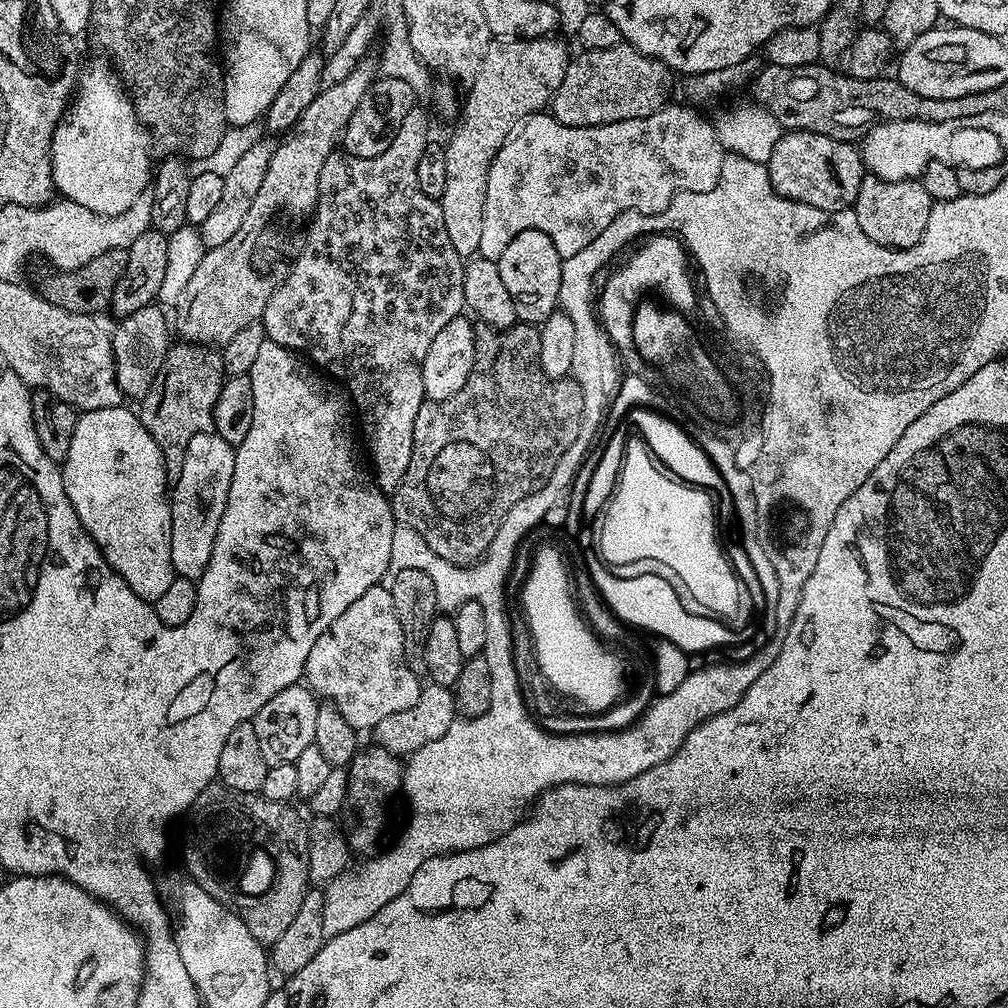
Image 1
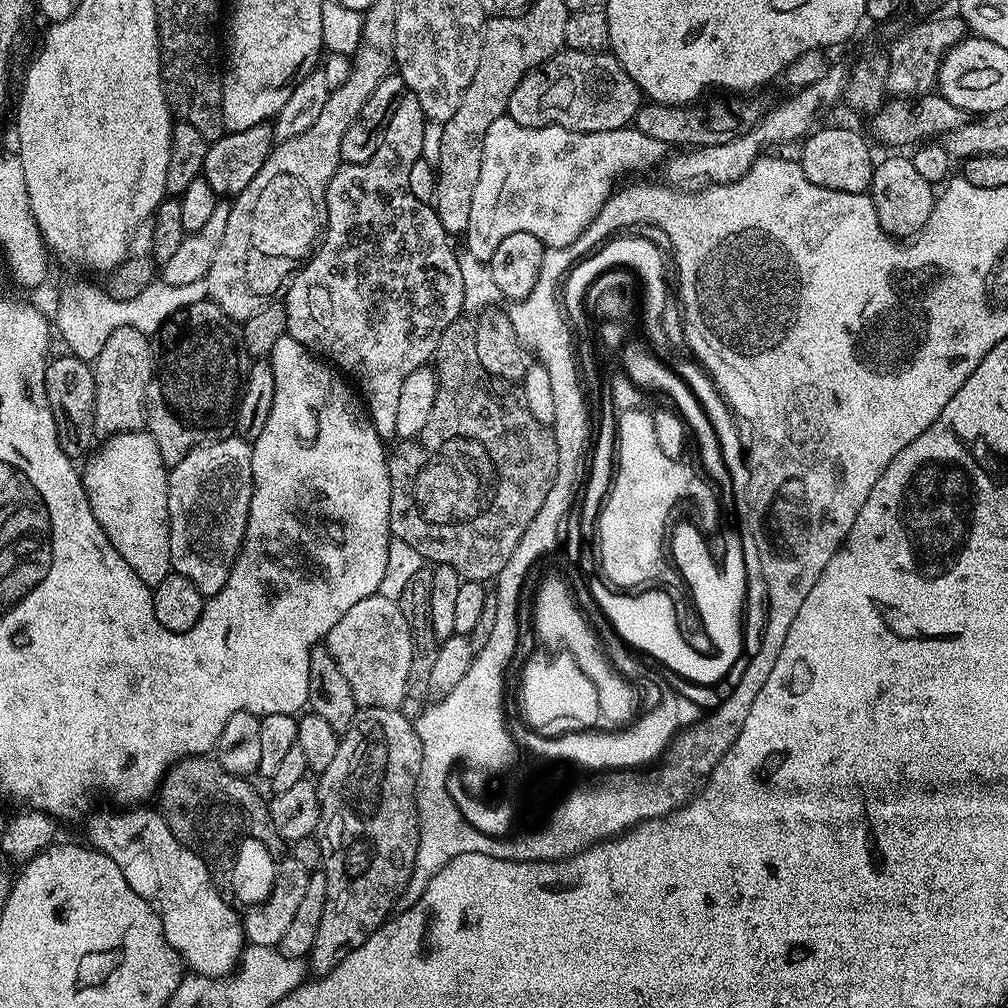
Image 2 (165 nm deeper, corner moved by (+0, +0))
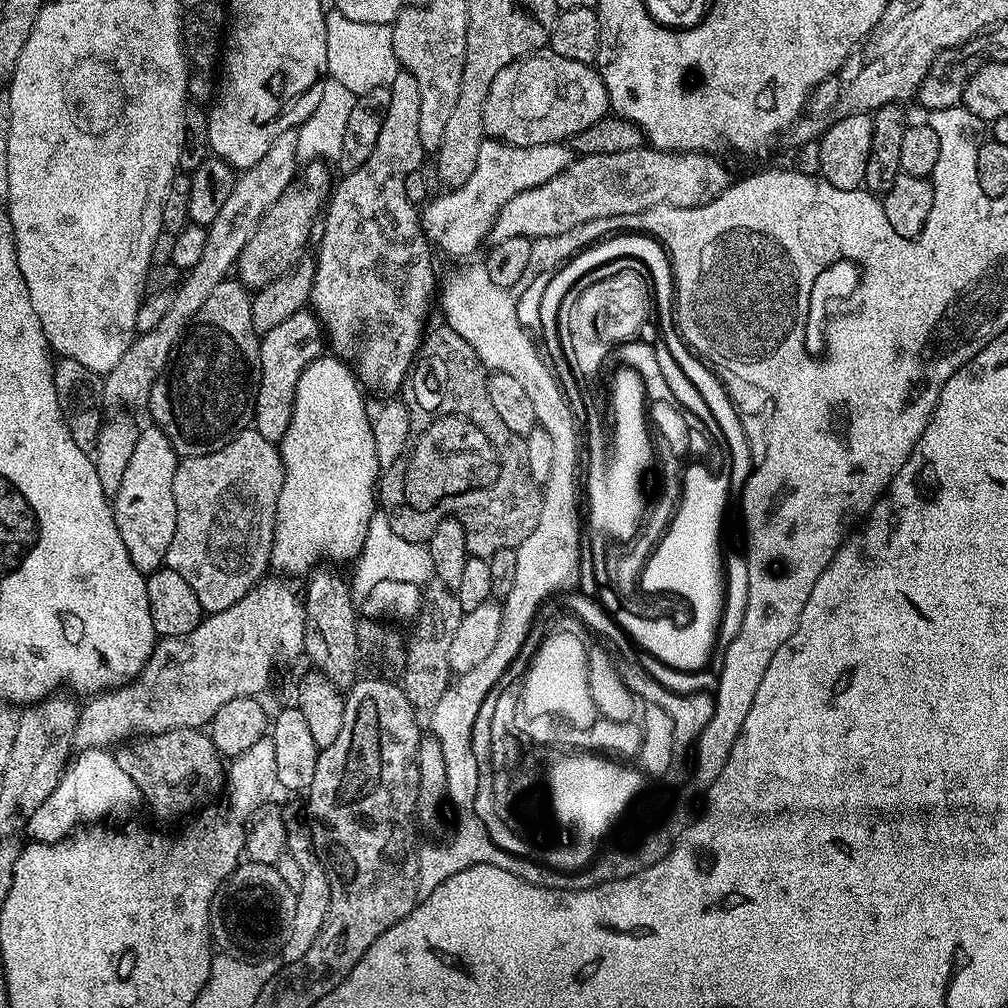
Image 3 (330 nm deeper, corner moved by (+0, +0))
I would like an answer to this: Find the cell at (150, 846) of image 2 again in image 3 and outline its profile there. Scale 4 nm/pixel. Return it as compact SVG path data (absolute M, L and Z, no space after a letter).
M102 748L79 749L69 759L58 786L28 820L27 831L38 844L56 844L78 826L100 822L111 812L120 812L138 800L134 781L118 766L115 755Z

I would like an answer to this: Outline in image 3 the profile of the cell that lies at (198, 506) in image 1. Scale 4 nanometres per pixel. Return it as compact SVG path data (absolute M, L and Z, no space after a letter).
M252 426L210 454L186 456L177 463L174 474L176 525L163 567L186 578L205 613L221 612L234 606L234 602L238 602L254 585L265 579L267 572L264 571L269 571L272 563L278 494L282 494L283 482L284 463L279 447L262 438L262 434L258 434Z

